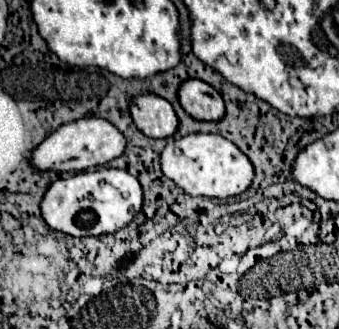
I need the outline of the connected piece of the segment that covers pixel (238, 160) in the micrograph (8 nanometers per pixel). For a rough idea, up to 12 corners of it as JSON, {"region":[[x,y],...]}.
{"region":[[192,133],[160,153],[188,195],[230,197],[254,177],[228,139]]}

